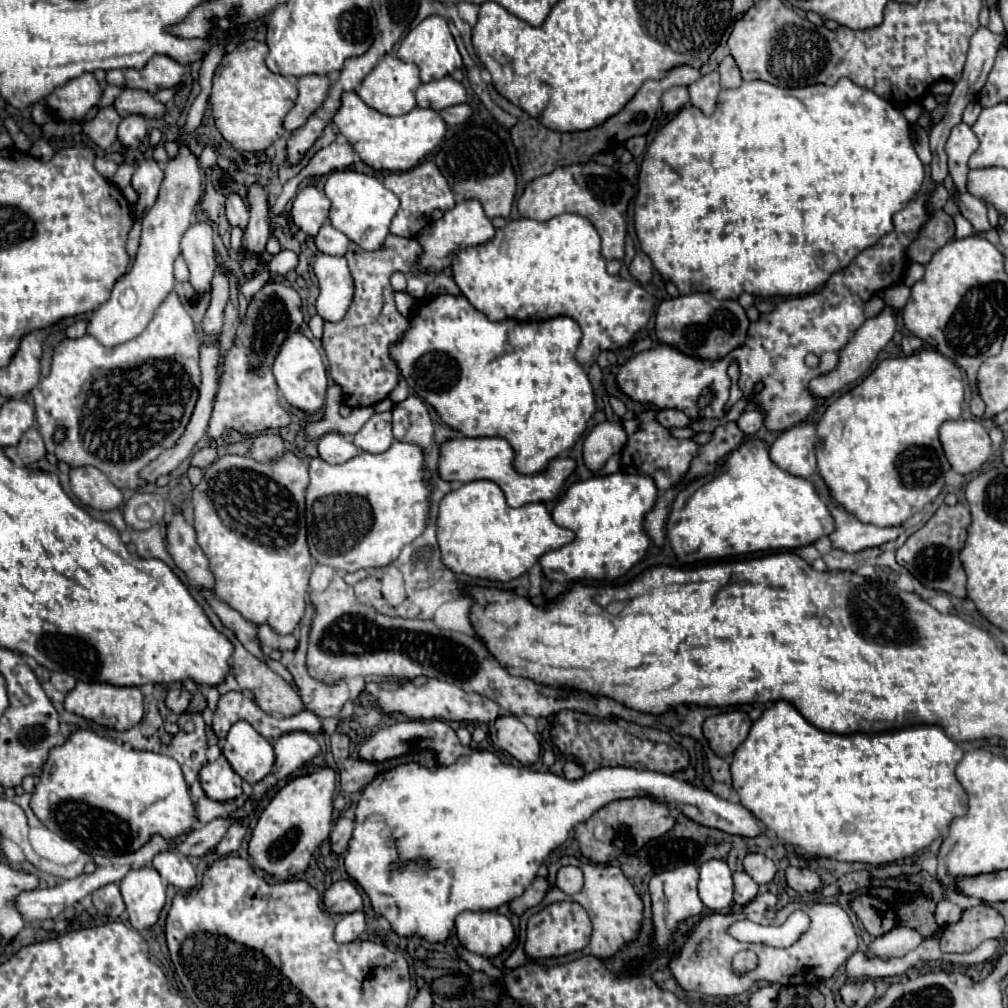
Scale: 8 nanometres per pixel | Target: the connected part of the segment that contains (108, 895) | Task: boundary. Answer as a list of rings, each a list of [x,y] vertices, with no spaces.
[[[110,883],[110,885],[104,885],[100,889],[96,889],[92,893],[92,901],[94,901],[94,907],[102,913],[102,915],[108,915],[108,917],[118,917],[124,913],[124,901],[122,901],[122,895],[120,895],[120,889],[116,883]]]

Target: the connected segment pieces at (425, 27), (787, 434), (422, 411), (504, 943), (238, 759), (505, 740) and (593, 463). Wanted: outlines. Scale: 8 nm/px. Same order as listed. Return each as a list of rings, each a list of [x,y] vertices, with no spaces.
[[[438,15],[426,17],[418,27],[410,29],[410,33],[400,43],[398,57],[402,61],[406,61],[406,63],[416,63],[418,69],[420,69],[420,79],[424,83],[434,81],[434,79],[442,79],[446,75],[452,75],[456,69],[464,67],[462,57],[458,53],[458,47],[454,43],[454,37],[452,37],[452,33],[448,29],[448,23]]]
[[[804,421],[788,431],[784,431],[770,447],[770,459],[778,463],[784,471],[808,479],[816,471],[816,425]]]
[[[408,395],[404,401],[394,405],[392,415],[394,415],[394,437],[398,441],[420,445],[424,449],[424,455],[428,457],[434,427],[426,403],[418,395]]]
[[[464,911],[456,919],[460,943],[478,955],[496,957],[514,941],[514,927],[508,917],[496,911]]]
[[[236,721],[230,727],[224,739],[222,755],[230,767],[250,785],[264,779],[274,765],[272,745],[246,721]]]
[[[502,715],[496,719],[492,742],[497,749],[508,751],[522,765],[534,765],[540,757],[538,739],[516,715]]]
[[[604,421],[596,425],[584,439],[584,463],[590,471],[600,471],[604,463],[616,455],[626,443],[626,431],[620,421]]]

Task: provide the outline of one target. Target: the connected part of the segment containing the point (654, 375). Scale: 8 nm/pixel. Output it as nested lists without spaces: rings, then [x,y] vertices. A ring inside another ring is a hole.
[[[660,343],[654,349],[648,349],[648,351],[642,351],[642,353],[636,353],[634,357],[630,357],[620,367],[616,381],[626,395],[630,395],[632,399],[636,399],[640,403],[652,403],[658,409],[680,409],[690,419],[704,417],[704,415],[722,417],[724,415],[722,409],[730,395],[730,377],[726,375],[728,363],[730,363],[728,355],[722,359],[716,359],[716,361],[702,361],[698,357],[680,353],[676,347]],[[704,387],[714,387],[714,401],[704,411],[700,411],[696,407],[696,399]]]

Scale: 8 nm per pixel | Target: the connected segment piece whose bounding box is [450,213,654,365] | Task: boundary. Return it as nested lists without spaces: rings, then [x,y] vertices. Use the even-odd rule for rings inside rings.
[[[562,213],[544,223],[524,217],[514,219],[506,227],[498,229],[494,239],[488,243],[466,247],[456,253],[450,269],[462,295],[490,321],[546,321],[560,315],[574,319],[582,329],[582,339],[576,355],[582,365],[596,363],[598,355],[606,349],[620,349],[628,345],[634,333],[638,333],[648,323],[654,311],[654,297],[640,283],[614,277],[606,271],[606,261],[600,255],[600,237],[594,225],[586,217],[574,213]],[[596,283],[614,283],[614,287],[606,287],[604,291],[588,291]]]

